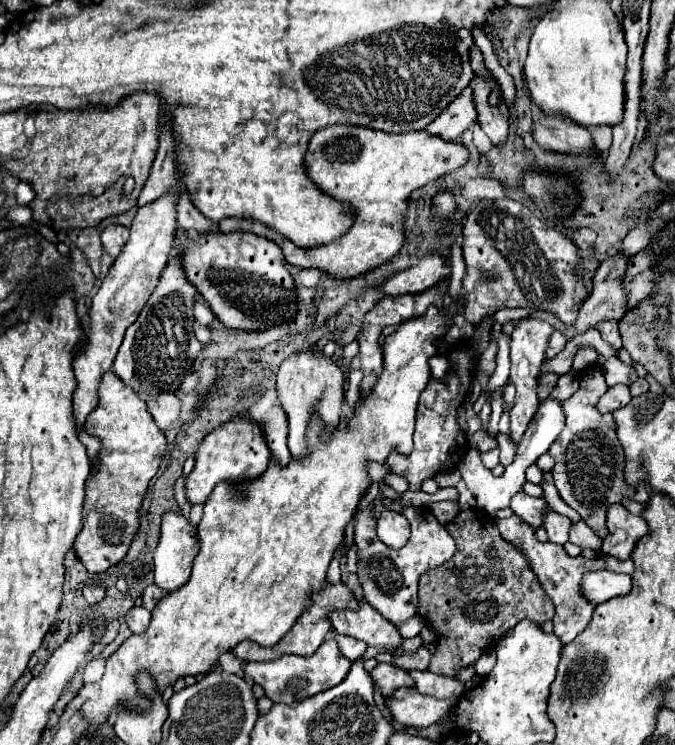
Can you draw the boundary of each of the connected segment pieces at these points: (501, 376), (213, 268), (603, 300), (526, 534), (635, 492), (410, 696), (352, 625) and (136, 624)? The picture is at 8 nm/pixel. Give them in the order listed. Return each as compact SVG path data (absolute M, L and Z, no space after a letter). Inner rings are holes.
M500 333L496 337L496 343L498 343L498 353L496 353L496 371L490 379L490 385L486 389L488 391L494 391L496 387L502 387L508 377L510 377L510 335L506 333Z
M178 231L176 245L182 251L182 265L188 279L210 303L216 317L230 329L266 331L272 325L290 323L298 315L296 285L286 269L280 247L252 233L184 233Z
M614 253L614 255L608 255L604 261L600 261L600 265L596 269L596 277L592 277L592 293L584 301L584 305L580 309L580 315L578 315L578 321L572 327L562 325L560 319L554 317L548 311L535 311L531 314L531 317L539 317L543 321L548 321L550 325L554 325L554 329L560 329L568 339L572 339L578 331L584 331L584 329L596 325L598 321L610 321L610 319L620 321L624 317L626 309L628 309L628 291L624 289L624 283L622 283L622 277L628 269L628 261L630 261L630 257L624 255L624 253Z
M509 517L506 519L499 519L496 522L496 526L500 535L510 541L512 545L520 545L520 549L524 551L524 555L528 557L528 561L532 563L532 569L536 573L536 577L540 579L540 585L542 589L546 591L548 599L554 603L554 633L560 637L562 645L570 643L572 639L576 639L576 635L580 635L584 631L584 627L588 625L588 621L592 619L592 613L596 609L596 603L588 601L582 593L580 593L580 581L584 577L584 573L588 571L598 571L598 569L604 569L606 567L606 561L604 559L584 559L582 555L572 559L566 555L564 547L562 545L556 545L556 543L540 543L536 541L534 537L534 529L528 527L526 523L520 521L520 517Z
M588 367L580 375L580 389L566 401L562 401L566 413L566 427L556 437L550 447L550 455L554 457L556 465L552 469L554 485L560 491L560 497L568 501L568 505L580 513L584 523L598 535L606 537L606 509L612 503L620 503L624 497L630 497L638 503L646 503L650 497L650 489L646 485L630 487L624 483L624 451L616 437L616 423L612 413L600 415L596 409L598 399L606 391L604 373L600 367ZM580 459L580 461L574 461Z
M396 689L386 699L386 707L398 727L428 727L444 717L452 707L454 699L434 699L420 695L416 689Z
M364 599L360 601L358 611L334 611L330 613L332 629L340 635L348 635L364 641L368 647L380 649L398 649L402 645L402 635L398 629L380 617Z
M132 607L128 613L126 613L126 621L128 621L128 627L132 633L140 635L148 629L148 623L150 623L150 611L146 611L144 607Z

